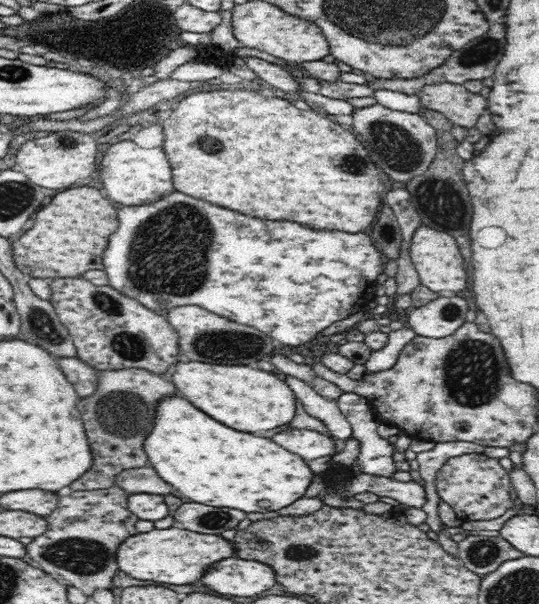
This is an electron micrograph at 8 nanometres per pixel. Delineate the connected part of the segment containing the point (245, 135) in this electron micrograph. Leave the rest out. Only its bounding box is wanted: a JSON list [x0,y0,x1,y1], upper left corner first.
[161,89,381,233]

